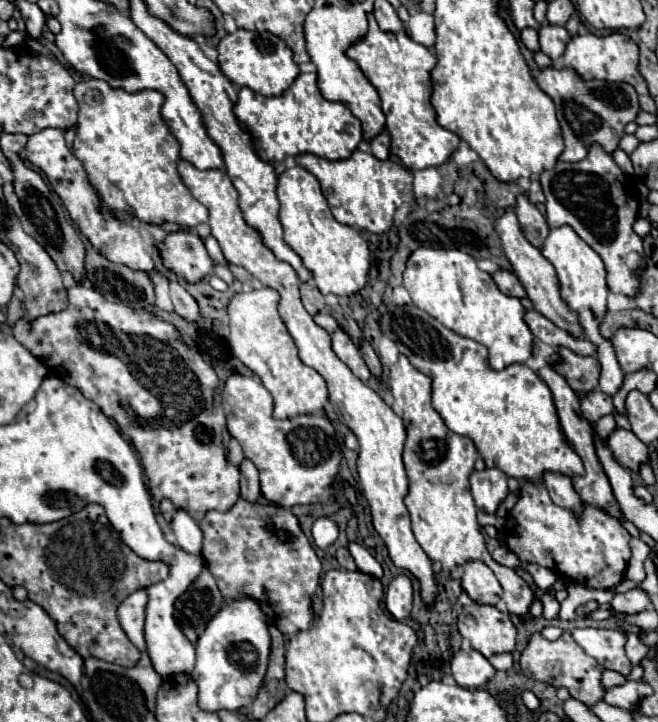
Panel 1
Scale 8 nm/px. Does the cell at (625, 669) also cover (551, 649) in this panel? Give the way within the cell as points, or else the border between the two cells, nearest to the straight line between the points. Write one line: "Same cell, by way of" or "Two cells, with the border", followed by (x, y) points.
Two cells, with the border (571, 633), (575, 642), (589, 656), (595, 658), (604, 669)

